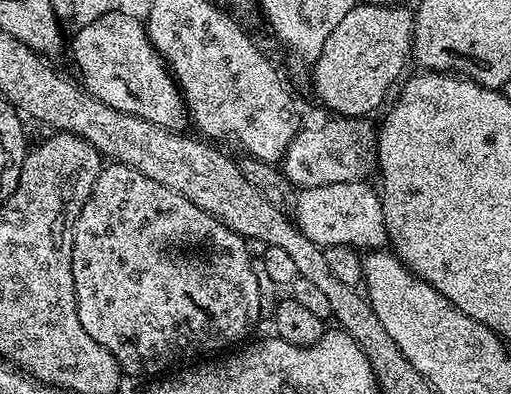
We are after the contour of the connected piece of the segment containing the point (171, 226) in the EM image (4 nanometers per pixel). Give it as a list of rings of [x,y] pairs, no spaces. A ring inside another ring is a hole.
[[[103,165],[84,208],[80,208],[72,236],[72,280],[80,324],[96,344],[112,352],[126,376],[158,376],[189,354],[241,343],[262,314],[259,271],[246,246],[247,239],[204,208],[196,208],[180,192],[148,180],[131,166]]]

